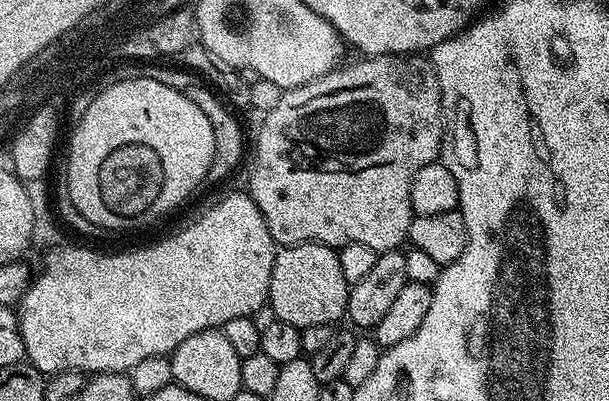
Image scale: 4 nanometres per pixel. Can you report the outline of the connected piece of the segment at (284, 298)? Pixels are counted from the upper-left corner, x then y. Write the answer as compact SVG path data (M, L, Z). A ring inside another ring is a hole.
M289 244L281 247L274 258L267 299L276 318L301 330L323 324L335 325L336 320L343 321L348 310L350 279L348 280L347 274L344 273L340 256L341 253L337 249L330 248L327 244Z

